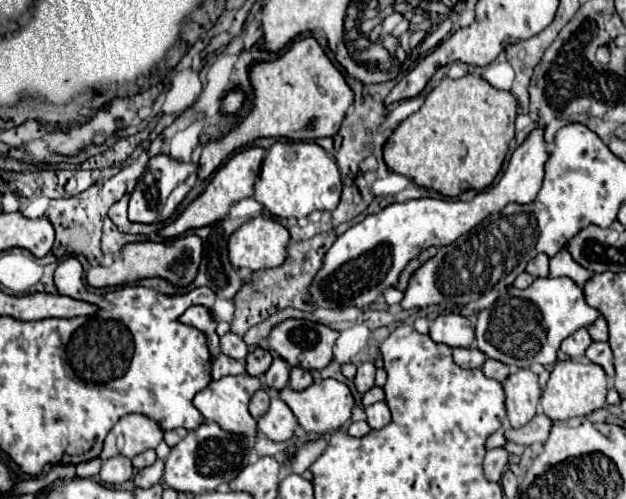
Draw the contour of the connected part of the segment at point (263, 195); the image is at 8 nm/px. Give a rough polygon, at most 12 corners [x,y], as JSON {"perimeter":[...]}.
{"perimeter":[[311,141],[275,142],[254,200],[278,218],[334,210],[336,162]]}

